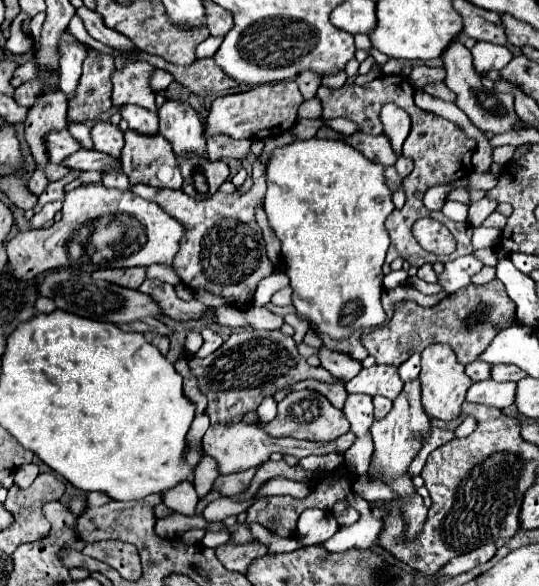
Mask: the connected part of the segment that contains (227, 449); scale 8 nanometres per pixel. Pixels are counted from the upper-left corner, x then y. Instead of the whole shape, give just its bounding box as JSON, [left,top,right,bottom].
[203,423,355,475]

